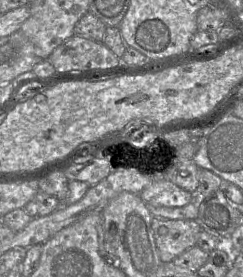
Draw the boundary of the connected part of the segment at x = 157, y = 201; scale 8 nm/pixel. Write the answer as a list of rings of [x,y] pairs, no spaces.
[[[171,181],[151,184],[139,194],[147,206],[183,207],[194,200],[194,194],[185,191]]]

